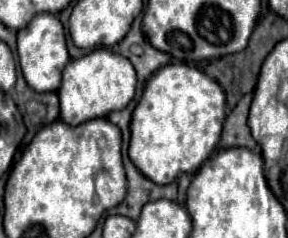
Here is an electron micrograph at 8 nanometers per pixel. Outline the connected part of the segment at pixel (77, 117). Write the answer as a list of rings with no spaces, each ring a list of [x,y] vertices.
[[[94,49],[80,59],[72,59],[62,71],[62,85],[58,89],[60,97],[60,121],[76,127],[88,119],[108,117],[116,109],[124,109],[134,99],[136,71],[132,63],[108,49]]]

